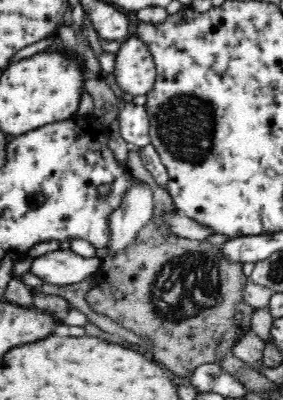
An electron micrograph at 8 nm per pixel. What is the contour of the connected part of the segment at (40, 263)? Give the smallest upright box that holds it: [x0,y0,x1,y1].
[28,248,99,286]

